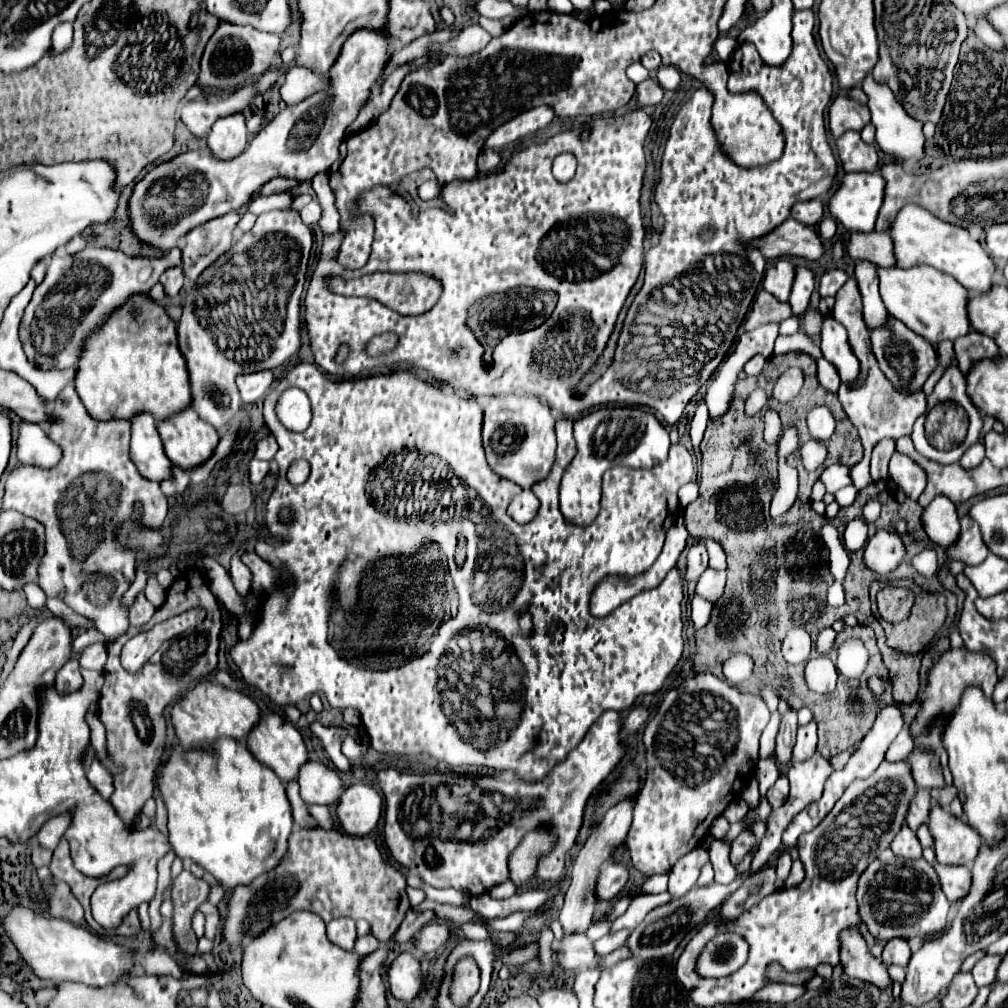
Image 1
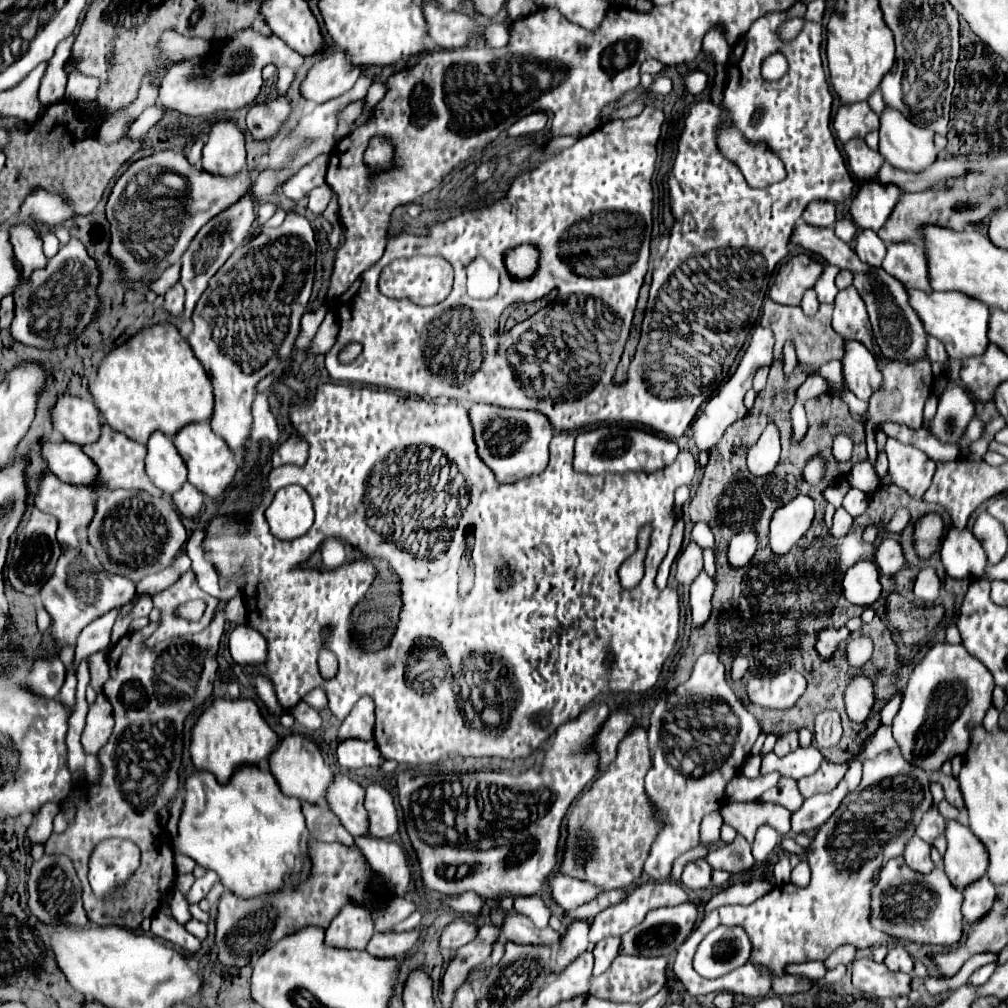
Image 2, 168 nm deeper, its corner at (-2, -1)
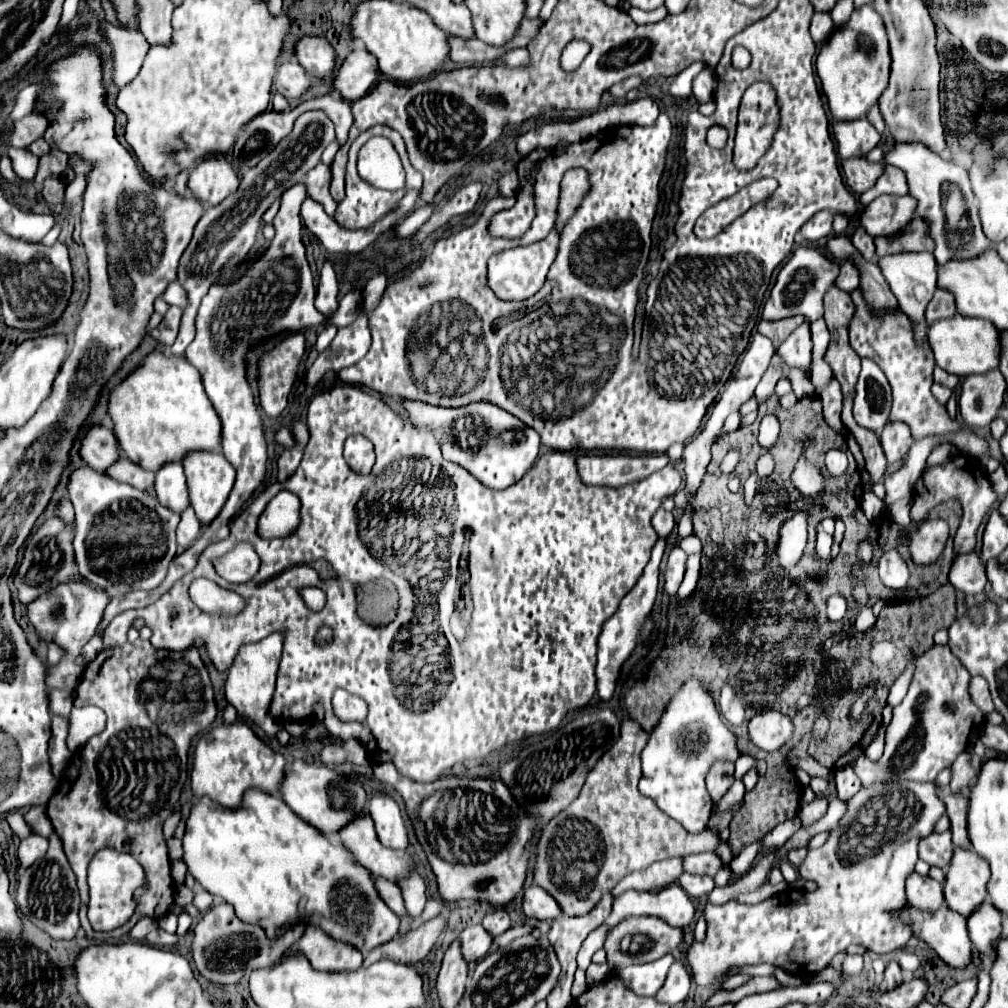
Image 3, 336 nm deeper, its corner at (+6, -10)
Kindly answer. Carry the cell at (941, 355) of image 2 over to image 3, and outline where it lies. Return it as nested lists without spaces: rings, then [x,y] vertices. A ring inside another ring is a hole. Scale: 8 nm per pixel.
[[[896,253],[896,255],[886,255],[878,259],[878,267],[882,269],[882,275],[886,277],[894,297],[900,303],[902,313],[912,321],[914,325],[914,341],[918,345],[926,343],[926,307],[936,291],[936,259],[932,253]]]

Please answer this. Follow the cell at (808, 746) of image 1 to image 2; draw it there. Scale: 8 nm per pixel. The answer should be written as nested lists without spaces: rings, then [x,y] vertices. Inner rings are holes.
[[[799,746],[795,751],[790,752],[784,758],[776,758],[774,754],[770,754],[770,758],[762,758],[762,774],[766,772],[774,772],[778,770],[782,776],[786,778],[802,778],[808,774],[814,774],[818,770],[818,766],[822,764],[822,754],[814,746],[807,748]]]

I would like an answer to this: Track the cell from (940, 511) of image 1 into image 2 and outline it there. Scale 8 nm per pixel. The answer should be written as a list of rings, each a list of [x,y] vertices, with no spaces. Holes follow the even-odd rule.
[[[950,526],[942,542],[940,554],[948,576],[968,578],[968,580],[984,576],[988,558],[982,544],[970,530],[958,530]]]

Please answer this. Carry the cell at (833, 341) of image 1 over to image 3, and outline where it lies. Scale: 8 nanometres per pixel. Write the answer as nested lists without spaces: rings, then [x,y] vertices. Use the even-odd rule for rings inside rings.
[[[862,359],[862,371],[856,383],[856,397],[852,409],[854,419],[858,421],[858,425],[878,433],[888,421],[890,403],[890,385],[882,369],[874,361]]]

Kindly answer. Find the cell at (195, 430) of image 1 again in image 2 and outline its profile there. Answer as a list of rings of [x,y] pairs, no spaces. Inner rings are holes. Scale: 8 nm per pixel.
[[[198,422],[198,424],[184,426],[178,432],[178,436],[174,436],[174,446],[178,448],[178,452],[182,454],[186,466],[188,466],[188,482],[192,486],[196,486],[202,494],[206,494],[210,498],[220,498],[226,492],[226,488],[232,484],[236,468],[238,468],[228,444],[212,432],[208,422],[202,422],[202,424]]]

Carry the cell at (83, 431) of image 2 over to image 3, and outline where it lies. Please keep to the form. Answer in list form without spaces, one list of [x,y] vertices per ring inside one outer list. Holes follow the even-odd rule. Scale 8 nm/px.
[[[92,425],[80,441],[78,455],[88,467],[106,471],[106,467],[118,459],[118,443],[114,433],[102,425]]]

